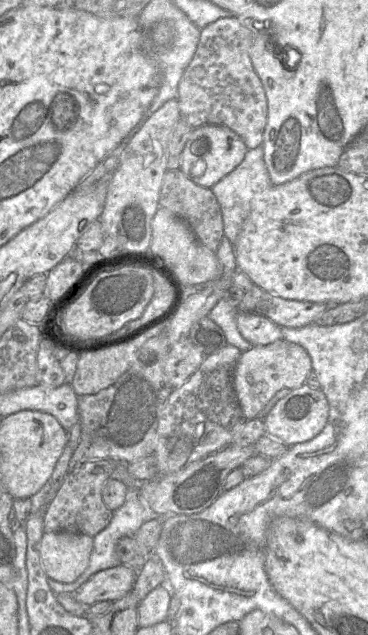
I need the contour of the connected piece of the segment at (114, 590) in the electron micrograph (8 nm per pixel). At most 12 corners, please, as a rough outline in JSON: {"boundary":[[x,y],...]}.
{"boundary":[[119,563],[74,593],[86,606],[131,592],[137,571]]}

